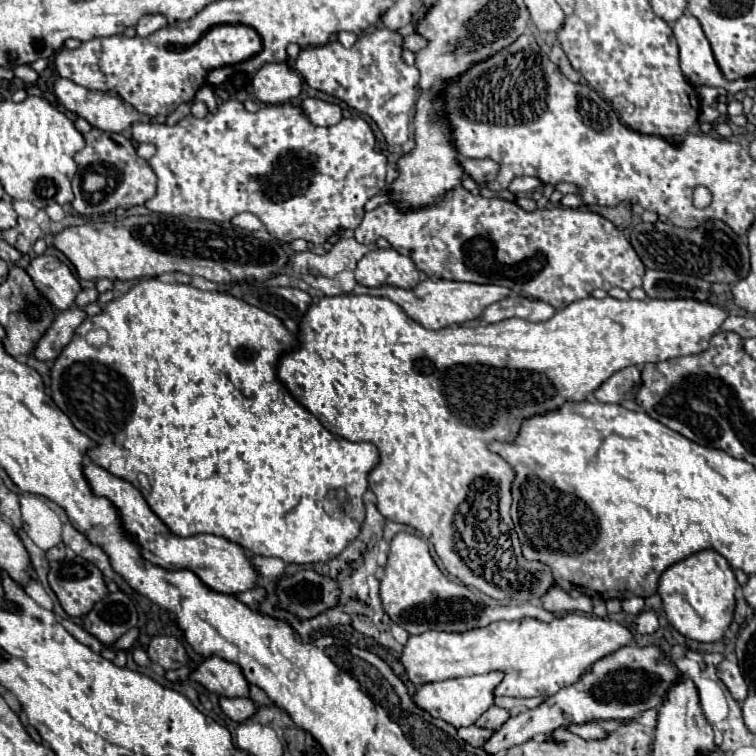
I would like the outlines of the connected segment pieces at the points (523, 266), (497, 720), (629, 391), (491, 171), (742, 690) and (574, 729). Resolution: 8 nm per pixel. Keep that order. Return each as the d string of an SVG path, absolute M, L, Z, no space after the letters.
M464 188L452 190L436 206L410 210L404 214L392 204L382 204L366 212L362 224L354 232L360 244L374 244L378 236L386 238L392 248L396 248L400 254L406 254L416 264L416 268L430 278L436 276L444 280L476 284L502 284L508 286L512 294L524 296L528 300L544 300L556 310L568 306L570 302L588 298L594 288L610 290L620 286L624 290L632 290L642 286L642 274L646 270L626 236L600 214L594 214L586 208L574 210L566 206L526 212L516 202L474 196Z
M490 706L490 710L486 710L474 724L480 726L480 728L498 730L506 720L508 720L508 710L498 708L498 706Z
M628 366L610 376L606 382L602 382L594 390L594 396L600 402L620 404L624 400L634 400L638 388L640 388L640 370L636 366Z
M462 160L462 166L476 182L492 182L498 176L498 164L490 160Z
M724 658L718 668L718 678L726 684L726 688L730 690L730 694L734 696L734 700L744 700L746 698L746 682L738 670L736 662L730 662L728 658Z
M586 722L586 724L570 724L568 730L570 730L572 734L582 736L584 740L600 740L600 738L606 736L606 730L604 730L604 728L594 726L594 724L590 724L590 722Z

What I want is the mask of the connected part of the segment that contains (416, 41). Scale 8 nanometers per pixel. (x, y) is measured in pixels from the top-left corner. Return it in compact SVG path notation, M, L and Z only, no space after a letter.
M418 34L404 36L404 40L402 40L402 48L412 50L412 52L418 52L418 50L420 50L420 48L424 48L424 46L426 46L426 40L424 40L422 36L418 36Z

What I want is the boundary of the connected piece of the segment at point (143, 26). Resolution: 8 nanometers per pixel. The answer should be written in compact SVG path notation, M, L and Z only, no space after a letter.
M146 14L140 18L140 22L136 24L136 34L138 36L148 36L160 28L164 28L168 24L168 20L162 14Z

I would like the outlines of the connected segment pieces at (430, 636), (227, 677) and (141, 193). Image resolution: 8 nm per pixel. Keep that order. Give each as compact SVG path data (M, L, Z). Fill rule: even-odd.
M568 612L564 616L554 618L552 622L542 622L538 618L520 618L520 620L500 620L492 622L490 626L478 628L478 630L466 630L462 634L450 634L450 632L436 632L428 630L426 634L410 636L408 642L402 648L400 662L406 670L406 676L412 684L422 686L428 682L448 680L448 678L460 678L460 676L472 676L472 674L484 674L484 672L504 672L504 680L496 686L496 696L514 696L514 698L534 698L534 696L552 696L560 688L570 686L578 682L578 678L592 670L592 664L600 658L614 654L618 648L628 646L634 642L634 634L628 626L620 624L618 620L610 618L596 618L592 614L582 612Z
M218 656L204 658L190 674L192 682L202 684L206 690L226 696L242 698L248 696L248 682L236 664L230 664Z
M92 128L82 136L86 146L74 156L78 164L78 176L74 176L72 180L72 190L74 190L72 206L78 214L84 214L84 216L106 214L116 206L130 208L136 204L144 204L148 198L154 196L156 176L146 164L146 160L136 156L136 150L128 138L124 138L122 134L104 132L98 128ZM88 172L98 172L102 176L102 184L98 186L98 190L88 190L88 186L84 186L84 178Z

